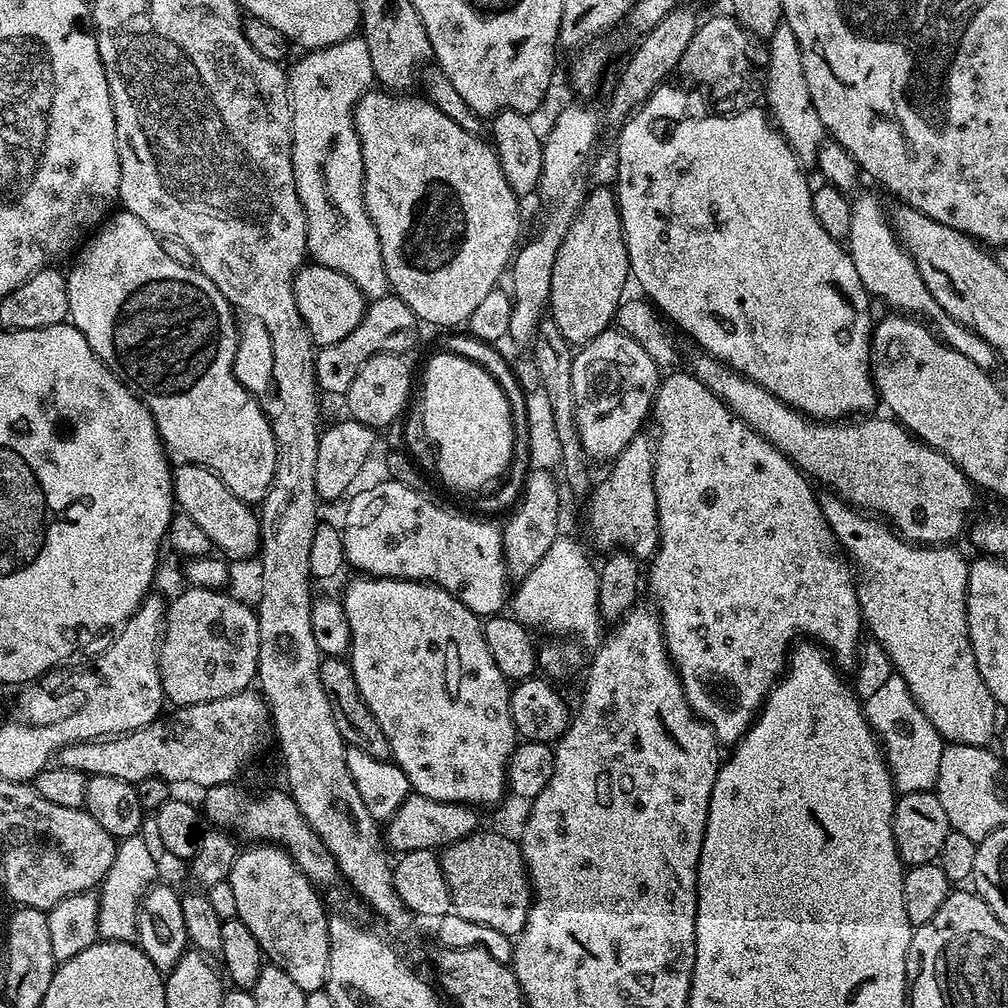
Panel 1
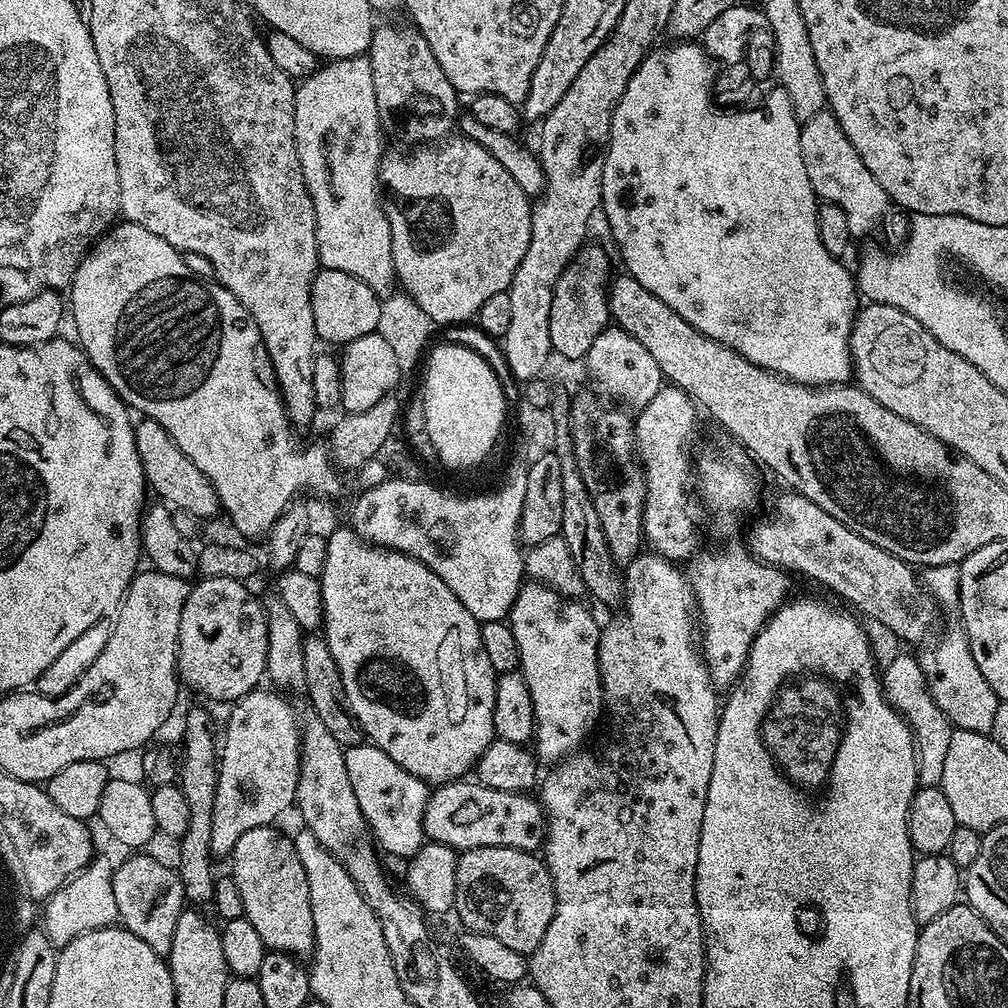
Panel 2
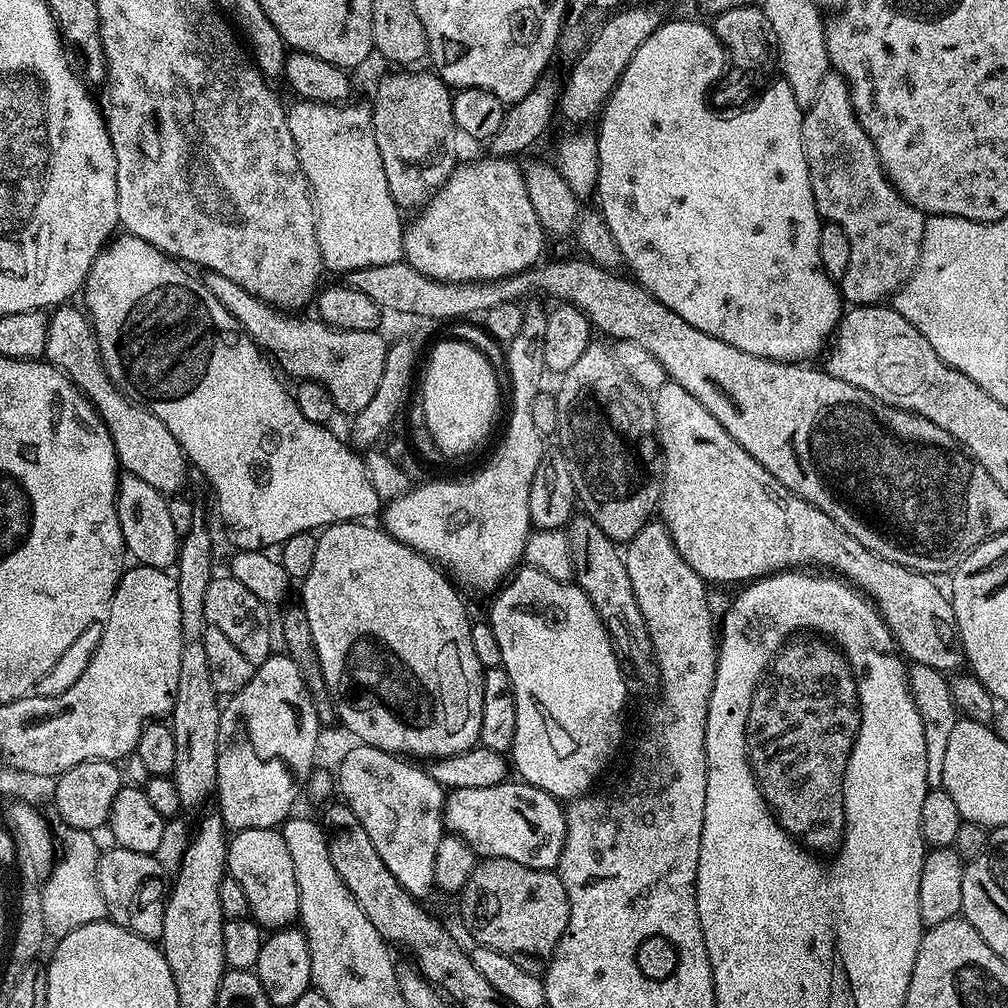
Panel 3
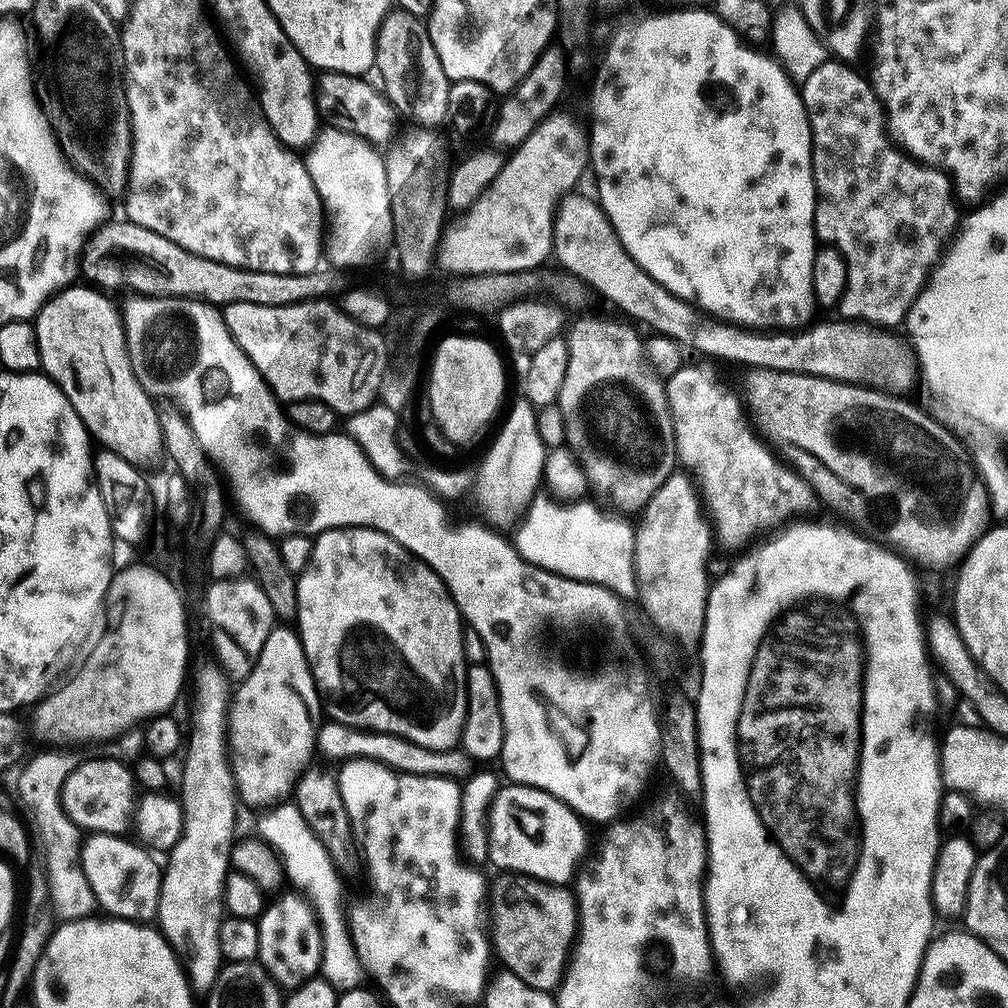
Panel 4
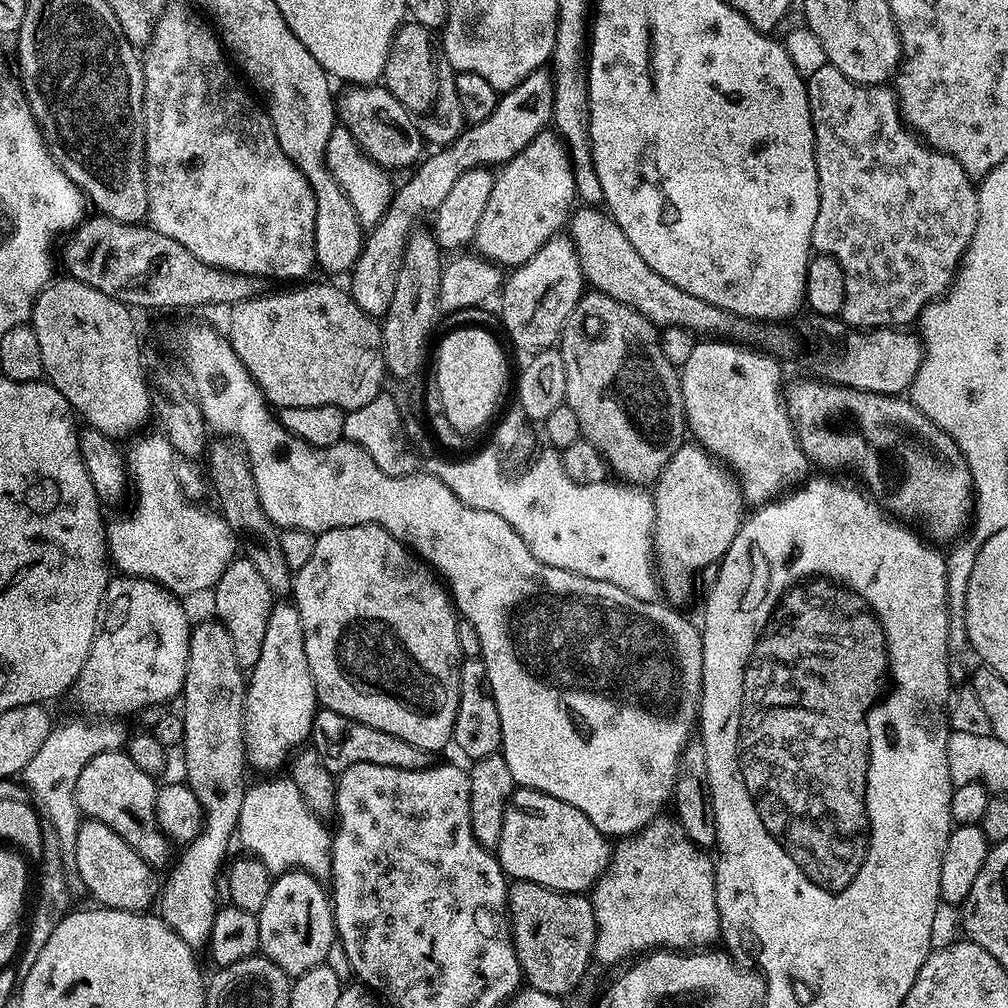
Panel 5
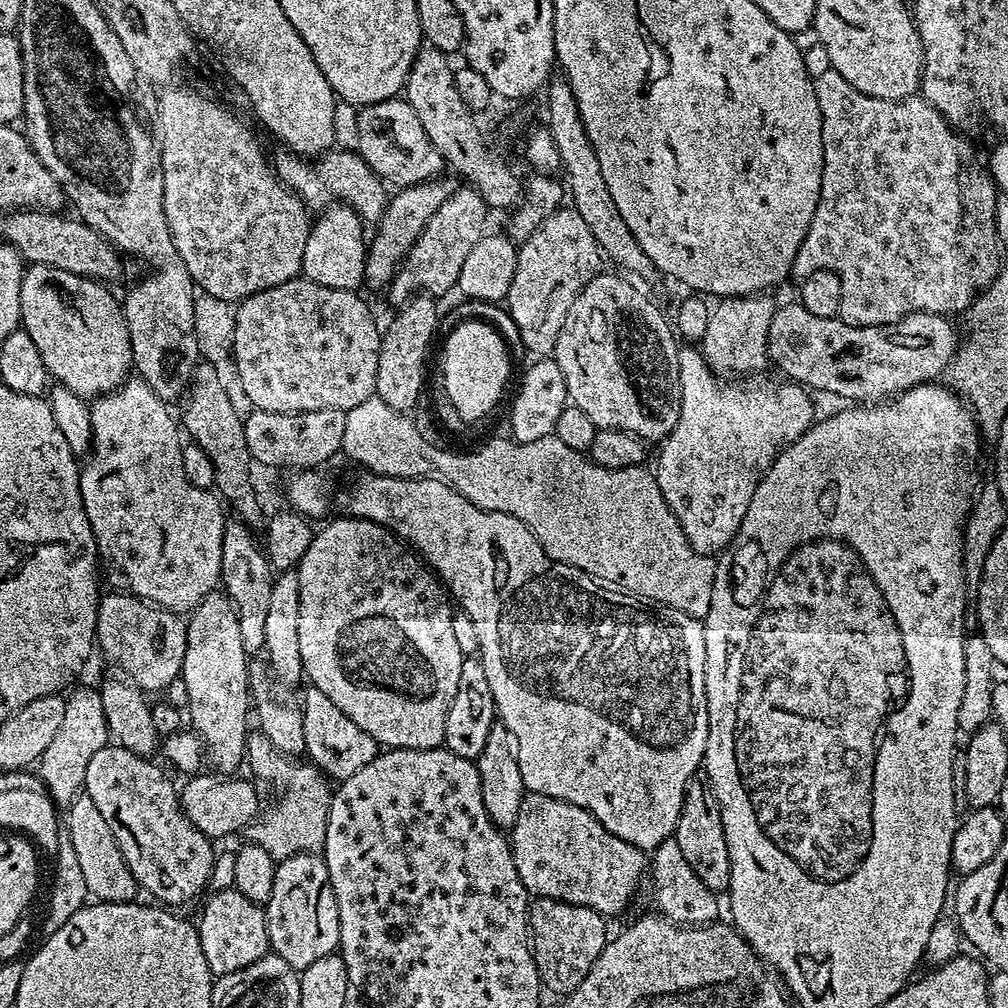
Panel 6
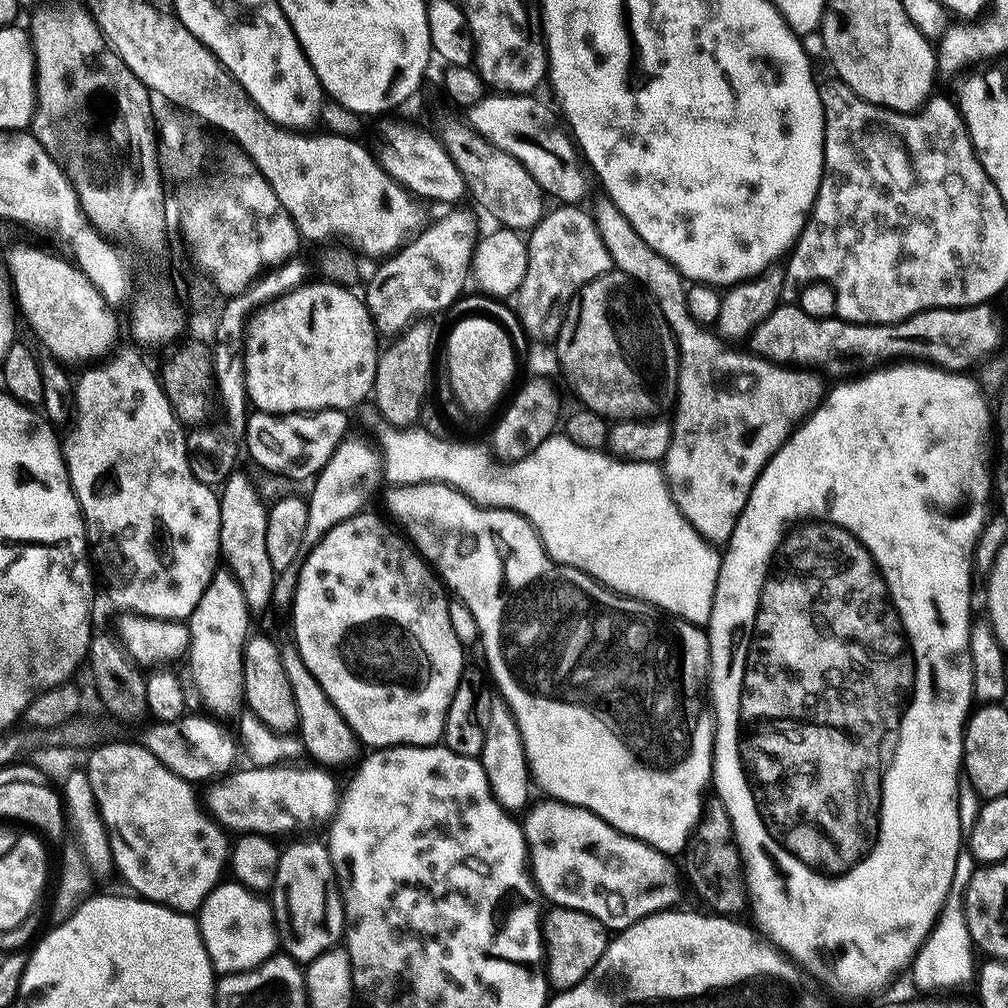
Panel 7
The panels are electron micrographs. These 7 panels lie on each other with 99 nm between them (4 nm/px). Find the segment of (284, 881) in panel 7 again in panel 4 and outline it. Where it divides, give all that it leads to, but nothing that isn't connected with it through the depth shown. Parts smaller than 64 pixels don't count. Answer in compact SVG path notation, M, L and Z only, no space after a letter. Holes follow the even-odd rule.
M299 894L291 895L277 895L275 897L277 900L273 904L271 901L258 918L258 962L284 990L301 988L307 980L313 979L320 972L320 959L322 958L320 924L316 920L312 905Z

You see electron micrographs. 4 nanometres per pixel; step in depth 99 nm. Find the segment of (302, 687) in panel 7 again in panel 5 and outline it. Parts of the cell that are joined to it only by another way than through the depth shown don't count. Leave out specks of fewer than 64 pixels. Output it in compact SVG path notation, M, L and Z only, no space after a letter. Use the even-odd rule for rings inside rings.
M317 711L312 723L311 747L320 755L320 760L328 767L328 771L339 774L355 764L377 764L402 770L427 768L433 763L433 753L424 748L414 746L394 734L386 734L382 730L374 730L362 722L354 722L337 712Z

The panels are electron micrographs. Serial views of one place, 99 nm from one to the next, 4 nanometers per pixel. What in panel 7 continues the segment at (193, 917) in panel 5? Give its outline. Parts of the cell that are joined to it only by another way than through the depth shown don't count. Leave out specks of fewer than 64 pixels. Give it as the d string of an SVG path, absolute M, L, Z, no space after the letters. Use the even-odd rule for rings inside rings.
M228 570L212 573L198 606L188 616L188 650L186 659L192 667L192 676L204 695L204 700L212 708L221 708L228 712L231 708L239 709L242 704L244 687L242 686L243 642L249 633L248 616L250 609L242 586Z

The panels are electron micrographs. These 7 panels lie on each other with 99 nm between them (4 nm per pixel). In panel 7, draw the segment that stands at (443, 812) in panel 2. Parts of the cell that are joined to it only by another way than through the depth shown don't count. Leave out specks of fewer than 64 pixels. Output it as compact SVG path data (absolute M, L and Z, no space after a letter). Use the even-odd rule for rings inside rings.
M563 802L550 803L551 805L548 804L545 808L535 804L531 805L523 817L522 827L528 843L531 874L543 899L549 905L582 910L598 918L598 922L602 922L609 930L629 928L642 918L679 905L676 903L680 900L682 872L677 865L676 868L672 865L671 855L660 852L657 848L634 839L633 836L622 834L585 808Z

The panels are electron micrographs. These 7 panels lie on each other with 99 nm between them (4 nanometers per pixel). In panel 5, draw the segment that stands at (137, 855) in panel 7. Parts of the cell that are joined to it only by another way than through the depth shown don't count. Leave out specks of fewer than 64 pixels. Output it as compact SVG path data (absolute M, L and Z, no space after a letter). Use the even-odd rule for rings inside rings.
M119 750L115 752L102 752L96 757L90 758L78 775L75 801L79 811L89 820L97 820L99 824L105 824L110 830L114 830L130 845L135 852L140 855L147 864L151 864L153 869L160 870L164 863L167 865L168 844L170 840L163 831L158 830L156 823L156 794L158 784L153 777L147 776L141 768L135 764L131 755L127 751Z

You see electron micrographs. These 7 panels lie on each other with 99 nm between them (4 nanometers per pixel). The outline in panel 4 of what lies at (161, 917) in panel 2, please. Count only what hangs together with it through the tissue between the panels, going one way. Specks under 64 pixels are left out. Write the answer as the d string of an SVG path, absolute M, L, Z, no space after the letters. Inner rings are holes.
M97 832L83 841L83 868L96 903L100 908L104 907L108 911L105 913L112 918L133 922L155 921L160 897L161 865L156 865L157 857L149 849L131 839L124 839L128 838Z

